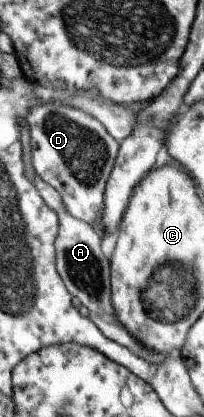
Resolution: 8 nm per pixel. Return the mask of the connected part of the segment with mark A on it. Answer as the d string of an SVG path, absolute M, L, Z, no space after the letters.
M36 174L34 177L34 186L40 191L46 204L58 213L60 229L57 238L57 269L61 277L65 279L66 288L73 297L80 300L89 311L89 318L94 321L98 328L106 335L106 338L117 342L123 347L128 347L133 353L136 353L142 359L160 365L168 359L168 355L158 355L150 351L146 345L142 345L132 333L124 326L124 323L118 319L116 309L114 309L113 292L111 289L111 259L108 259L102 251L102 239L96 235L92 225L76 219L64 205L62 195L58 193L52 185L48 184L42 177Z

